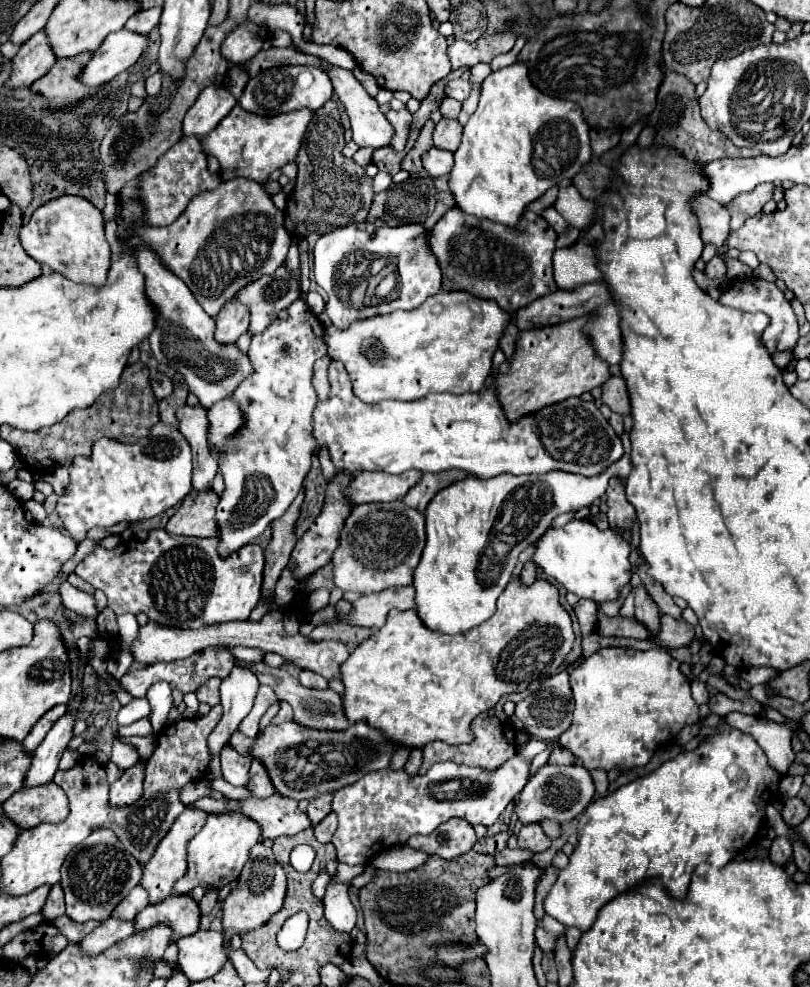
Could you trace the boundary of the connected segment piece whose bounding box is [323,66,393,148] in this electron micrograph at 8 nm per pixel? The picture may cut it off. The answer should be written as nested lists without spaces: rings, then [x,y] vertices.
[[[329,66],[323,68],[329,74],[329,80],[333,82],[333,90],[345,108],[349,120],[351,120],[351,130],[353,130],[353,142],[357,146],[371,146],[371,148],[383,148],[391,142],[393,138],[393,126],[387,122],[385,114],[379,110],[375,98],[367,94],[367,90],[361,86],[361,82],[351,74],[351,70],[343,70],[339,66]]]

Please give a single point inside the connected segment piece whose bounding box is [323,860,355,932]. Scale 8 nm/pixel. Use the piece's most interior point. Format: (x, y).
(339, 911)

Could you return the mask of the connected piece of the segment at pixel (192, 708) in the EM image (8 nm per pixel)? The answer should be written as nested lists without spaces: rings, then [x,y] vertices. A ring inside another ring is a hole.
[[[194,692],[184,695],[183,701],[185,702],[187,709],[182,713],[183,719],[189,719],[196,716],[198,711],[199,701],[197,700]]]

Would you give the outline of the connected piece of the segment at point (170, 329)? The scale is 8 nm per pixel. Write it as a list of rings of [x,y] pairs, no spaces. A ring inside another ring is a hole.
[[[117,194],[117,238],[123,244],[121,252],[133,252],[137,258],[137,268],[141,274],[145,274],[145,290],[149,302],[153,302],[153,308],[157,310],[157,322],[153,332],[149,334],[149,346],[151,354],[159,364],[167,364],[173,370],[181,372],[189,392],[193,392],[199,402],[209,408],[215,402],[227,398],[233,394],[233,390],[243,382],[249,374],[253,374],[253,366],[249,362],[247,352],[241,352],[237,344],[221,344],[213,338],[215,332],[215,320],[197,304],[191,290],[175,278],[159,260],[159,256],[149,246],[131,246],[129,238],[133,236],[131,228],[145,226],[145,208],[141,206],[139,198],[123,198]]]

